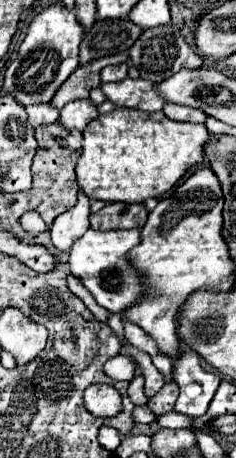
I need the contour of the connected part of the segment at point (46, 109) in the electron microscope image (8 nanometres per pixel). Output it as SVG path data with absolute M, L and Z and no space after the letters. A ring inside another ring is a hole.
M44 104L44 106L28 106L26 108L28 112L28 120L30 120L30 126L32 128L38 128L38 126L44 126L44 124L54 124L60 116L58 110L52 110L50 104Z

